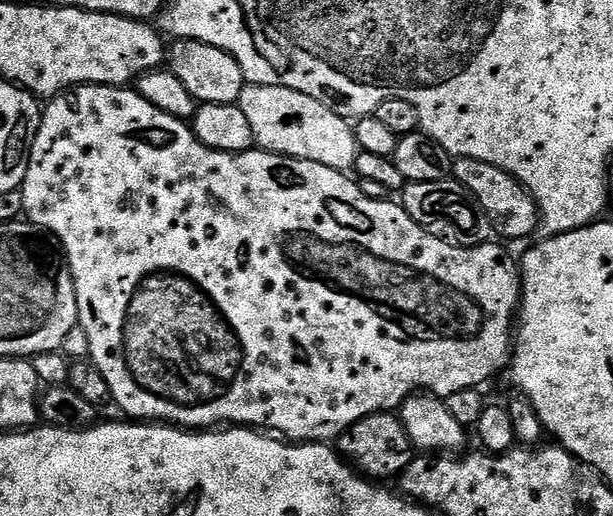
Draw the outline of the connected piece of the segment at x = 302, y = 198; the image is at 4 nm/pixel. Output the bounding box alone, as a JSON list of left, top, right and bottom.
[21,85,521,443]

